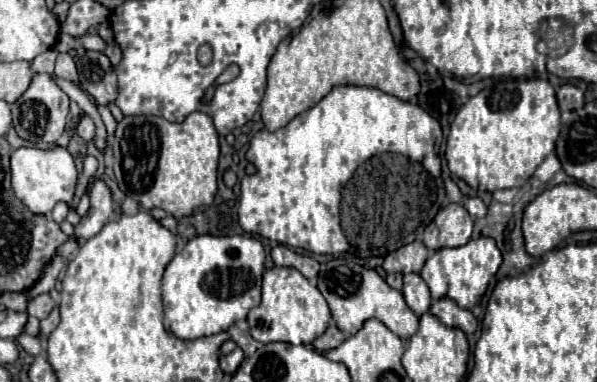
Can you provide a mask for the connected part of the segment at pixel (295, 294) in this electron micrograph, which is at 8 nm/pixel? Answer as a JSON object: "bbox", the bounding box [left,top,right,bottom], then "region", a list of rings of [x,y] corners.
{"bbox":[247,267,331,345],"region":[[[273,267],[263,275],[263,299],[247,315],[249,333],[261,343],[283,341],[291,345],[311,343],[321,337],[329,325],[331,311],[325,297],[297,269]]]}

